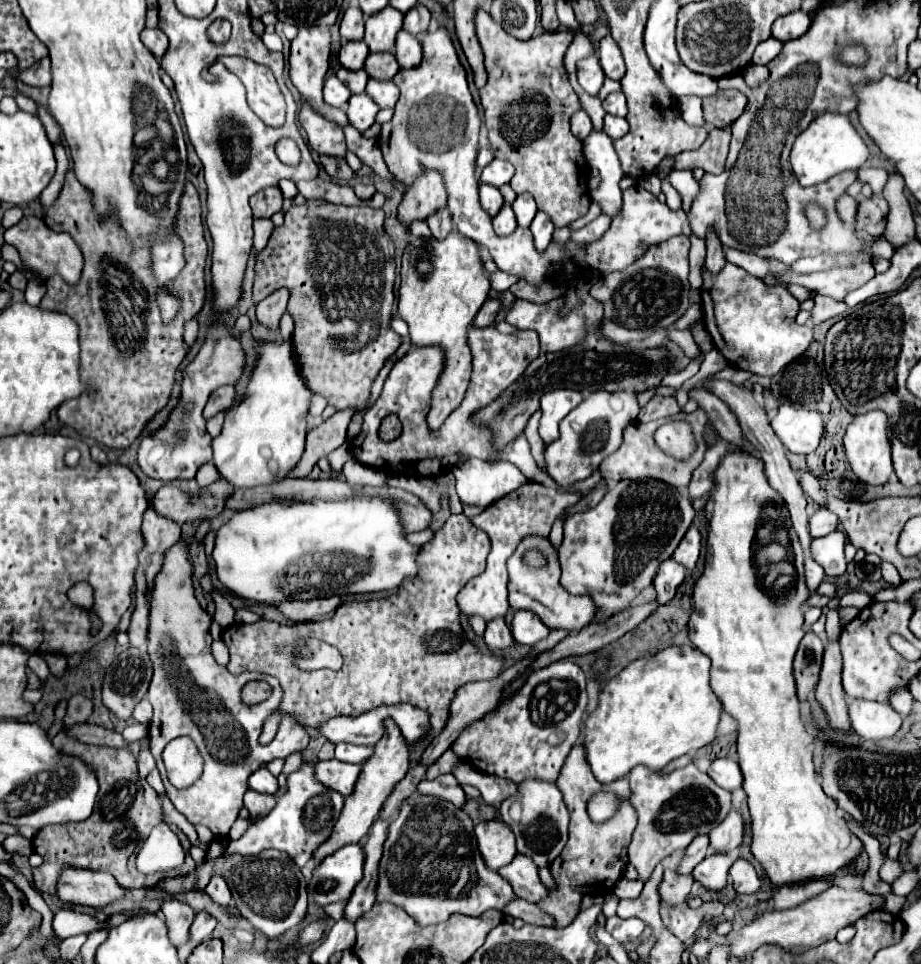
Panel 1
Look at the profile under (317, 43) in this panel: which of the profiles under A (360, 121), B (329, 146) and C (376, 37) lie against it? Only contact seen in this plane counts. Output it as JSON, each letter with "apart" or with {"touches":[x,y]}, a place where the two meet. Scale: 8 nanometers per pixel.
{"A":{"touches":[346,117]},"B":{"touches":[326,117]},"C":"apart"}

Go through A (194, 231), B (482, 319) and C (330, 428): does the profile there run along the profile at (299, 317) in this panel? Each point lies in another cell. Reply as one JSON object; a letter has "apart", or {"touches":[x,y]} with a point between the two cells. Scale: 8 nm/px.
{"A":"apart","B":"apart","C":{"touches":[347,407]}}

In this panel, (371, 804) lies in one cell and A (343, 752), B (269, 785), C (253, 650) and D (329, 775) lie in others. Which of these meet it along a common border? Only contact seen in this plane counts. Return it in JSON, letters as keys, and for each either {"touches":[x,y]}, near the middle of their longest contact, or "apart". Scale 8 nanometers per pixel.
{"A":{"touches":[368,757]},"B":"apart","C":{"touches":[409,755]},"D":{"touches":[356,782]}}

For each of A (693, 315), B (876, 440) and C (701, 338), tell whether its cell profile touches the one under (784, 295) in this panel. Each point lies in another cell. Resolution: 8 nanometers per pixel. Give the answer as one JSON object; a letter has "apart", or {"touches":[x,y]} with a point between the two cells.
{"A":{"touches":[702,310]},"B":"apart","C":{"touches":[708,332]}}

